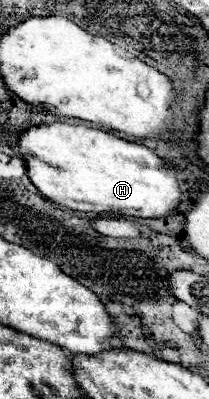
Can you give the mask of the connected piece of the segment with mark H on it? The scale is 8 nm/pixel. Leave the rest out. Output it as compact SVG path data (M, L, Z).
M64 121L30 127L20 135L20 149L36 189L46 199L78 213L168 217L182 201L176 171L152 149L96 127Z

